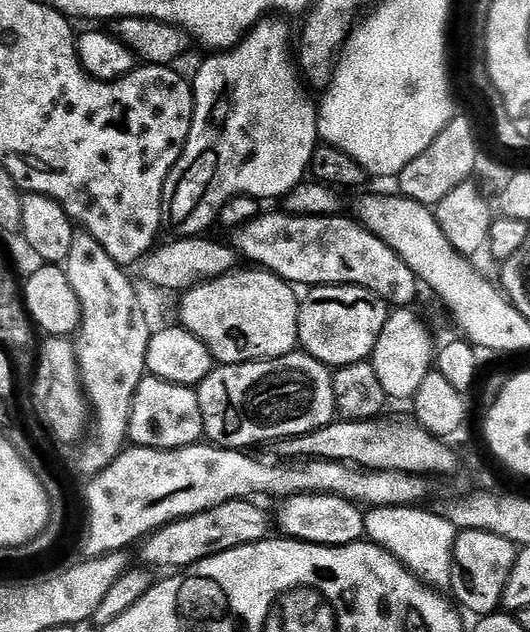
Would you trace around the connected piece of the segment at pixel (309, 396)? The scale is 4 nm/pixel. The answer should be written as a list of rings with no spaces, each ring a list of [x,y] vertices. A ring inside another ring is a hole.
[[[305,352],[287,354],[284,365],[286,370],[278,370],[279,363],[274,360],[240,362],[237,366],[222,364],[198,383],[196,389],[202,413],[202,429],[213,445],[220,446],[223,450],[245,451],[250,448],[246,446],[258,446],[261,442],[274,444],[283,438],[310,434],[335,421],[334,384],[328,367],[323,362],[315,362]]]

